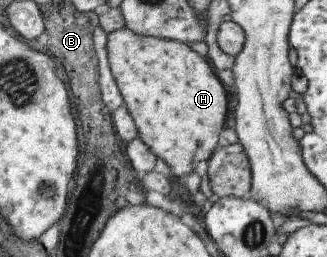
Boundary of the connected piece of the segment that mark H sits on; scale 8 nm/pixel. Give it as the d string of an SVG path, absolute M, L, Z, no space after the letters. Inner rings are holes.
M127 25L108 36L111 69L126 107L129 110L132 108L132 117L140 128L139 138L148 144L150 150L154 150L156 158L168 166L169 177L179 179L184 174L190 174L196 164L208 160L218 144L218 134L223 130L226 118L227 89L218 82L208 62L194 54L185 43L144 36Z

